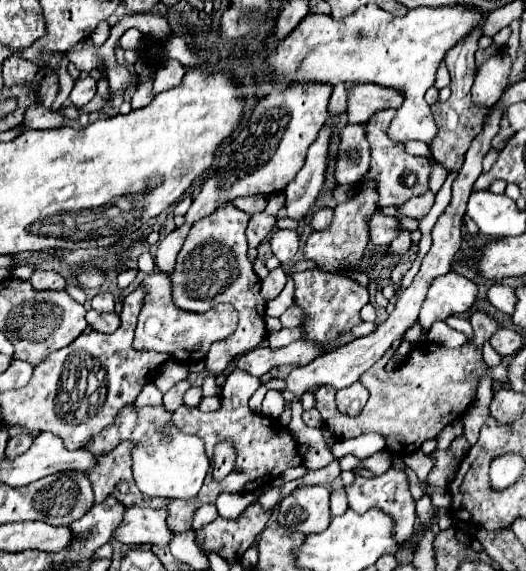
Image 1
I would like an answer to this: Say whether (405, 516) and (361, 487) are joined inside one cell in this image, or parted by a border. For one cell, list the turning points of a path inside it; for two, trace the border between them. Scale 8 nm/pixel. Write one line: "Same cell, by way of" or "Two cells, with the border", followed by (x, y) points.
Same cell, by way of (404, 516)

